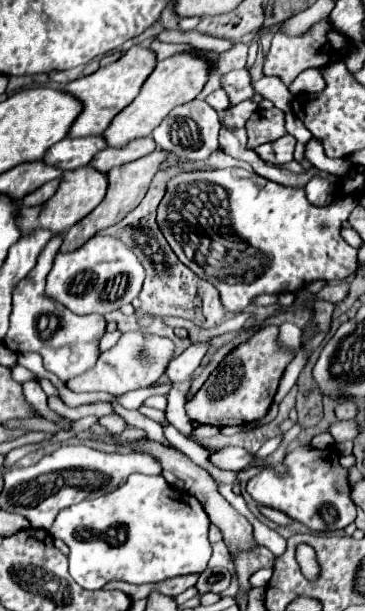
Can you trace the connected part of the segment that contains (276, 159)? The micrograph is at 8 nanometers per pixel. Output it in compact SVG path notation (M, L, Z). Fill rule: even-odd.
M285 135L281 137L279 141L275 143L267 143L267 145L261 145L257 149L257 155L271 163L271 165L285 165L289 161L293 161L293 151L295 151L295 137L291 135Z

